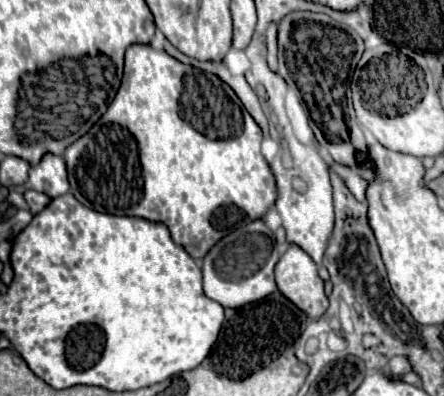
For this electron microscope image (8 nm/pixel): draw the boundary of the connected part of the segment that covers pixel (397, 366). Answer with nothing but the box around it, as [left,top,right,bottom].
[389,355,413,375]

